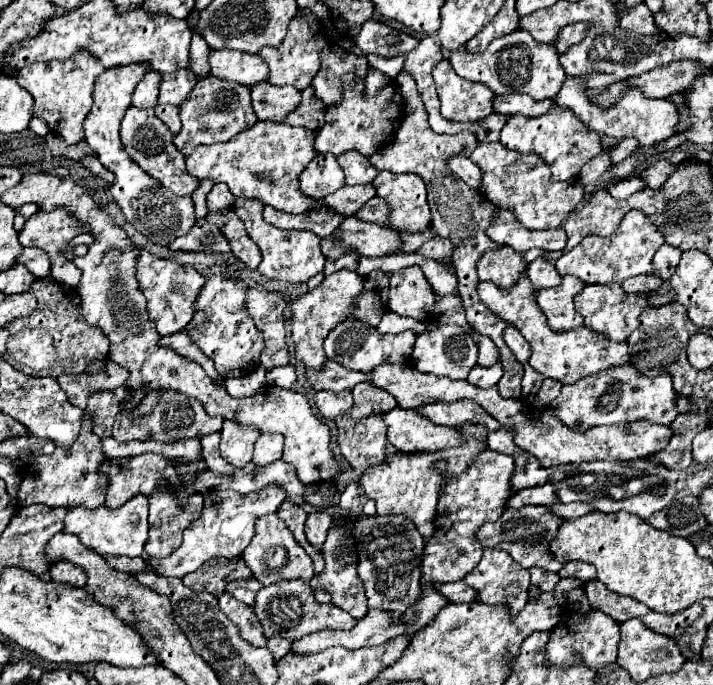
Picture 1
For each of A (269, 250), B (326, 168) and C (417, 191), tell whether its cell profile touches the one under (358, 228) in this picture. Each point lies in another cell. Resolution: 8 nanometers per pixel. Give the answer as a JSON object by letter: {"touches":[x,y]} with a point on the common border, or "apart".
{"A":{"touches":[321,249]},"B":"apart","C":{"touches":[392,228]}}

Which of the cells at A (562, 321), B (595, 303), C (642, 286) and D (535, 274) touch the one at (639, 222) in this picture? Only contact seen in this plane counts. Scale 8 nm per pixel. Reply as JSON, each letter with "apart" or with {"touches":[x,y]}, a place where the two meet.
{"A":{"touches":[575,277]},"B":{"touches":[602,283]},"C":{"touches":[638,275]},"D":{"touches":[557,270]}}

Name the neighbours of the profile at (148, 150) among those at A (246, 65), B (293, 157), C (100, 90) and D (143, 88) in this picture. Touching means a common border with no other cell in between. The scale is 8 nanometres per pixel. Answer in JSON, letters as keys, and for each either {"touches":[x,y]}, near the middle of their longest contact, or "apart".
{"A":"apart","B":{"touches":[188,172]},"C":{"touches":[139,164]},"D":{"touches":[140,108]}}

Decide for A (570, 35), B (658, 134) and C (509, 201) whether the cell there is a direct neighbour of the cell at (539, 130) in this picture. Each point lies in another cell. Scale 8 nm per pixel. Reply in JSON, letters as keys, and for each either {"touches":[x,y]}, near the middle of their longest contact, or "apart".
{"A":"apart","B":{"touches":[577,118]},"C":{"touches":[541,158]}}

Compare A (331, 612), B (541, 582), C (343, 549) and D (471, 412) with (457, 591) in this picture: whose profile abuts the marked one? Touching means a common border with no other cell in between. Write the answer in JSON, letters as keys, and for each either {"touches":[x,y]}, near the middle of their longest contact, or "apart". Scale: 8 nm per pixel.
{"A":"apart","B":"apart","C":"apart","D":"apart"}

